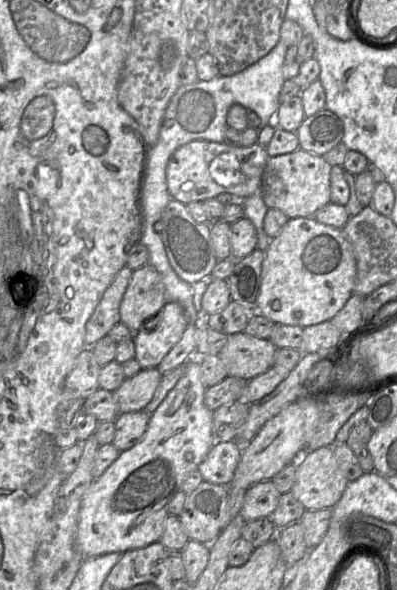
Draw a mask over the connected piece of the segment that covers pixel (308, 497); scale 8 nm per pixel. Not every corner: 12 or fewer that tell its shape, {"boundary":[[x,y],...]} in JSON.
{"boundary":[[333,447],[291,464],[290,492],[306,510],[332,509],[349,481]]}

